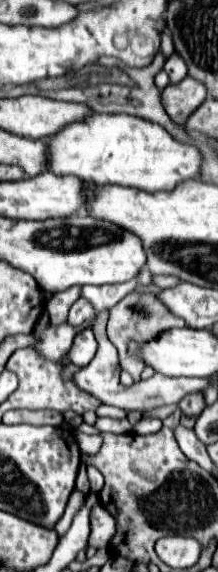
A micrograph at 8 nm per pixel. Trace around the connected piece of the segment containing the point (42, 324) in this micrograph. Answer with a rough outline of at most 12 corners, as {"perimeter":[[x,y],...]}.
{"perimeter":[[47,312],[39,317],[32,334],[38,344],[32,348],[48,360],[62,358],[82,328],[53,326]]}

